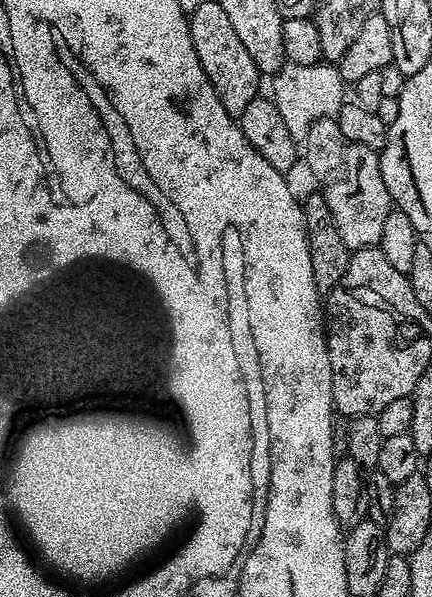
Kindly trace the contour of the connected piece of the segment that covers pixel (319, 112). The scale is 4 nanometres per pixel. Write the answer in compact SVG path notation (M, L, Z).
M287 64L273 74L271 82L274 82L270 86L271 92L269 91L272 101L280 111L288 132L292 132L296 140L305 139L308 128L316 120L337 115L338 109L348 98L347 83L343 82L338 67L334 64Z

